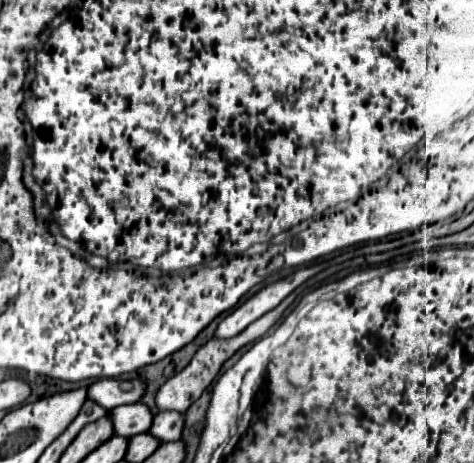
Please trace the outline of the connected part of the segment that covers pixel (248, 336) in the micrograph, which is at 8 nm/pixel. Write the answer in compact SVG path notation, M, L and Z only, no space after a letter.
M282 302L282 304L276 306L274 310L270 310L268 314L264 314L262 318L258 318L256 322L252 322L240 336L234 336L234 338L230 338L230 340L216 340L216 338L208 340L208 342L194 354L194 358L190 360L190 364L188 364L182 372L178 372L176 376L168 378L168 380L160 386L160 390L158 390L158 394L156 394L156 406L158 406L158 410L186 412L188 406L190 406L194 400L198 400L200 394L202 394L202 392L210 386L210 382L216 378L216 374L218 374L218 370L222 368L222 364L224 364L236 350L240 350L242 346L246 346L246 344L258 340L260 336L264 336L264 334L276 324L276 320L282 316L282 312L284 312L286 308L288 308L288 304Z

